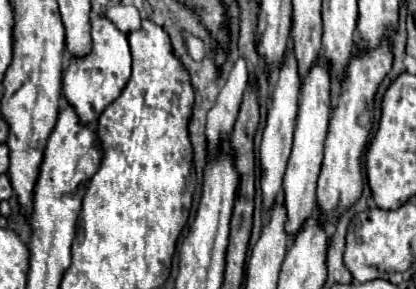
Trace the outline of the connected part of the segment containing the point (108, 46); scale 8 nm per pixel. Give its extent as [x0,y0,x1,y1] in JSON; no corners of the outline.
[64,16,130,126]

